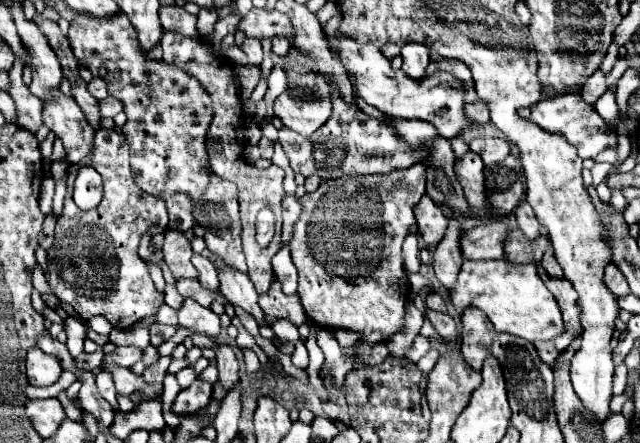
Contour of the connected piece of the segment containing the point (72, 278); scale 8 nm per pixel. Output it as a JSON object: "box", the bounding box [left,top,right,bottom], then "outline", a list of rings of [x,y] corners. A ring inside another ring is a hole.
{"box":[47,128,167,330],"outline":[[[113,128],[97,130],[93,152],[83,162],[69,166],[63,216],[59,218],[55,228],[55,242],[47,252],[47,282],[51,284],[55,296],[63,302],[69,302],[85,320],[101,314],[115,328],[121,330],[129,330],[131,324],[153,316],[163,304],[163,294],[155,290],[153,280],[149,278],[149,266],[141,260],[137,248],[143,234],[159,234],[165,230],[163,224],[167,226],[167,222],[161,222],[161,214],[163,218],[167,218],[165,202],[157,196],[143,194],[139,192],[139,188],[135,188],[129,156],[131,152],[121,132]],[[79,166],[93,166],[103,176],[105,196],[101,204],[89,212],[79,210],[71,198],[73,180],[77,176]],[[109,240],[111,244],[115,244],[113,250],[109,250]],[[93,252],[107,252],[105,262],[91,262]],[[113,290],[115,300],[111,300]]]}

